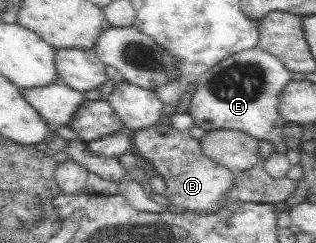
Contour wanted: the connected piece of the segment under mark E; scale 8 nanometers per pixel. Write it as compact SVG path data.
M253 46L223 58L210 70L200 75L196 80L196 88L193 92L187 113L193 118L196 126L203 130L238 130L248 134L256 140L266 140L270 144L282 144L285 141L285 128L289 122L282 118L278 111L282 90L292 82L293 73L288 70L281 58Z

